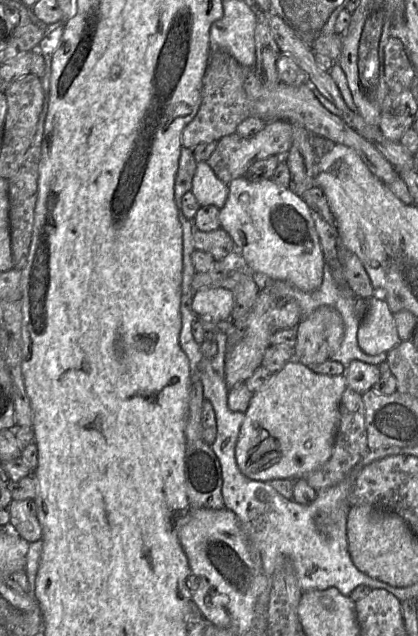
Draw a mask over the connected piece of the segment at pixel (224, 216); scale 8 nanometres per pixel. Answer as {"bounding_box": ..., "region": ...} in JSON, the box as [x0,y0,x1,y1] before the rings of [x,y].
{"bounding_box":[219,176,326,292],"region":[[[242,176],[228,187],[227,200],[219,212],[220,228],[233,239],[256,275],[291,283],[305,292],[317,290],[326,261],[306,202],[291,187],[279,186],[272,180],[250,181]]]}

